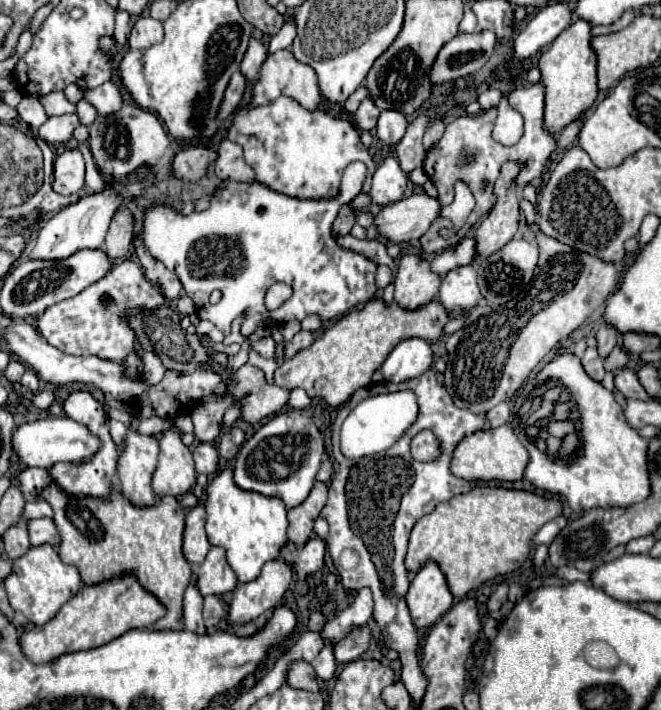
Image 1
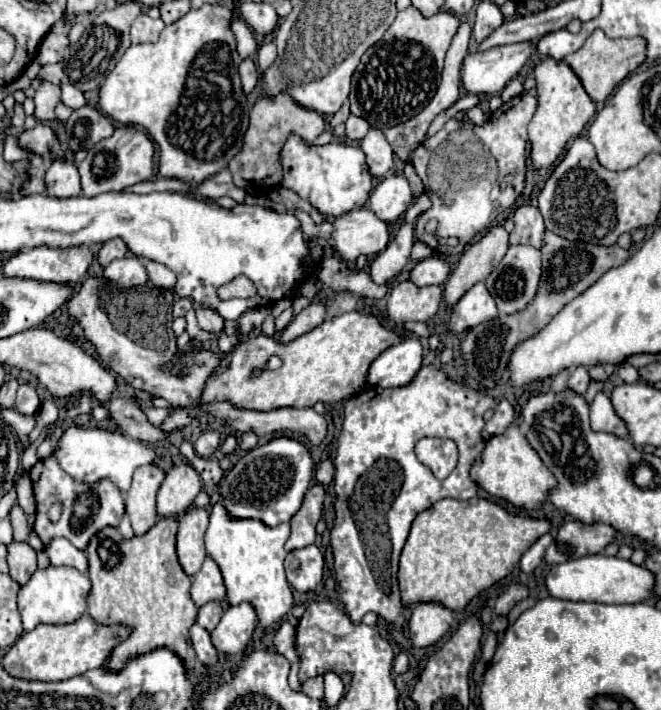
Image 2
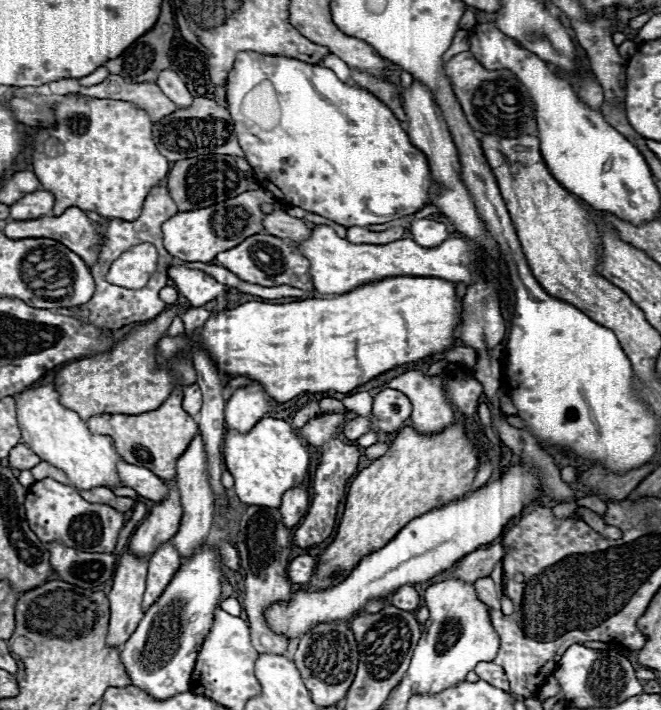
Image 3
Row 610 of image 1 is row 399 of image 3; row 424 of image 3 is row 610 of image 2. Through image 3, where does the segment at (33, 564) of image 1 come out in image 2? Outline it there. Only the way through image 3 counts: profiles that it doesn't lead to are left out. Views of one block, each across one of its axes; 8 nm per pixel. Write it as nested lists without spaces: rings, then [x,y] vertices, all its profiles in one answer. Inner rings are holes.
[[[48,566],[46,570],[36,570],[28,584],[24,584],[18,592],[18,610],[22,614],[24,632],[34,630],[38,624],[70,624],[76,622],[86,610],[86,598],[92,590],[92,584],[86,574],[74,568],[56,568]]]

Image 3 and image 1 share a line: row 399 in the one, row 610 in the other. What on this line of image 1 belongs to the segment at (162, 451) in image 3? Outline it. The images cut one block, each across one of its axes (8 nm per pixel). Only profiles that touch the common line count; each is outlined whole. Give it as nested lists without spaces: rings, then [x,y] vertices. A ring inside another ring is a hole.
[[[50,484],[42,489],[42,498],[46,498],[54,510],[54,524],[60,532],[60,558],[80,570],[84,584],[96,584],[132,570],[140,584],[168,608],[166,616],[160,618],[154,628],[184,628],[182,602],[192,570],[182,554],[186,514],[174,496],[162,496],[158,504],[152,506],[136,506],[126,500],[116,486],[112,486],[108,500],[96,500],[92,496],[68,496],[56,484]]]

